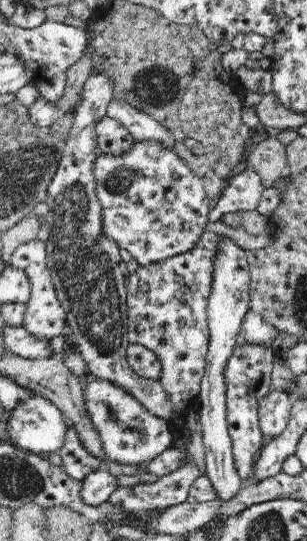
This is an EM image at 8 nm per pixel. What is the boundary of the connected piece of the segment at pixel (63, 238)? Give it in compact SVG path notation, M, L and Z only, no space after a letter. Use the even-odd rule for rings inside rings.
M92 72L86 79L82 89L83 98L75 115L75 122L65 141L63 156L59 161L57 172L51 178L46 189L46 204L48 212L45 215L51 230L51 237L46 242L47 263L52 273L52 282L58 295L58 300L64 307L68 319L69 331L73 335L73 342L79 348L81 357L87 362L87 369L94 379L109 381L128 391L139 403L143 404L153 415L161 419L171 420L173 402L164 386L157 382L149 382L141 378L130 367L126 358L128 340L128 320L126 319L126 297L130 274L126 263L119 256L119 248L101 238L102 217L101 204L96 196L93 176L93 161L100 152L96 149L95 127L103 117L106 117L107 105L114 100L113 80L107 72Z

